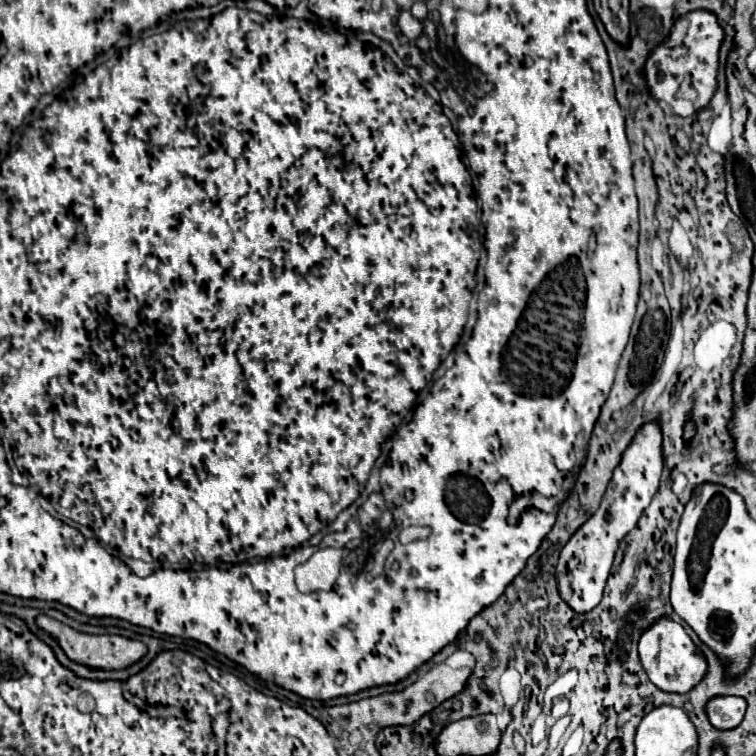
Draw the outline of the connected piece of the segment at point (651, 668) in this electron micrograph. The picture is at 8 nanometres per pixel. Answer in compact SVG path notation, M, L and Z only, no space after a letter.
M661 618L647 632L643 632L639 640L639 656L649 680L663 692L685 694L695 688L707 674L707 662L703 654L697 652L697 646L687 636L683 626L669 618Z

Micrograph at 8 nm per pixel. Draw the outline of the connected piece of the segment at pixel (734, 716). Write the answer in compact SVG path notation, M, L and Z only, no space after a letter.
M719 696L707 700L707 718L717 730L731 730L739 726L745 716L747 702L741 696Z

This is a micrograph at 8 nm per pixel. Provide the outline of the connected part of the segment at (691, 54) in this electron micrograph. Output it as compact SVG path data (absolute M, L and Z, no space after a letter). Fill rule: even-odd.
M695 10L695 12L689 12L689 14L681 16L673 26L671 36L649 54L645 72L647 72L647 82L649 82L649 88L651 88L651 96L657 98L657 100L669 102L671 108L675 110L675 114L679 114L679 116L691 116L697 110L705 108L709 104L709 100L713 98L715 90L717 90L719 48L723 44L723 38L725 38L725 32L719 26L717 16L713 12ZM685 76L691 78L691 86L697 92L695 102L685 100L685 98L677 98L679 86L681 86Z

